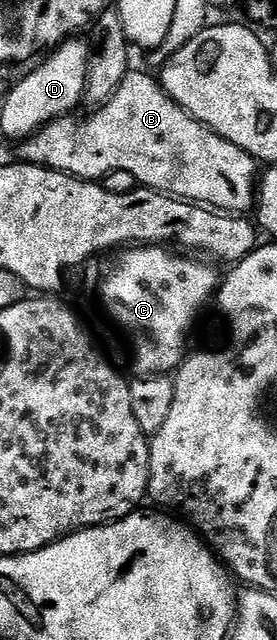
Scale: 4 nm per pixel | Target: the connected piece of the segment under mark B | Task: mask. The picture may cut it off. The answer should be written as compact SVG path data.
M131 70L117 94L101 108L91 111L87 120L77 120L77 115L71 114L46 124L35 136L29 136L17 145L17 159L95 182L101 181L109 172L128 170L128 174L138 179L139 185L153 188L155 192L165 192L167 196L177 196L179 200L189 200L227 214L249 213L249 208L251 211L255 207L256 185L260 180L260 168L254 157L186 113L164 91L161 83L146 72Z

